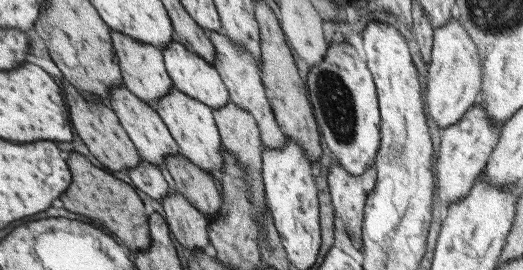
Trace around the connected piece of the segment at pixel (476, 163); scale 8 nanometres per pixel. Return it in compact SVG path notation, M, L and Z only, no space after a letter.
M474 105L455 124L443 128L436 161L436 194L442 205L463 200L471 191L500 139L502 124L491 121L483 106Z

